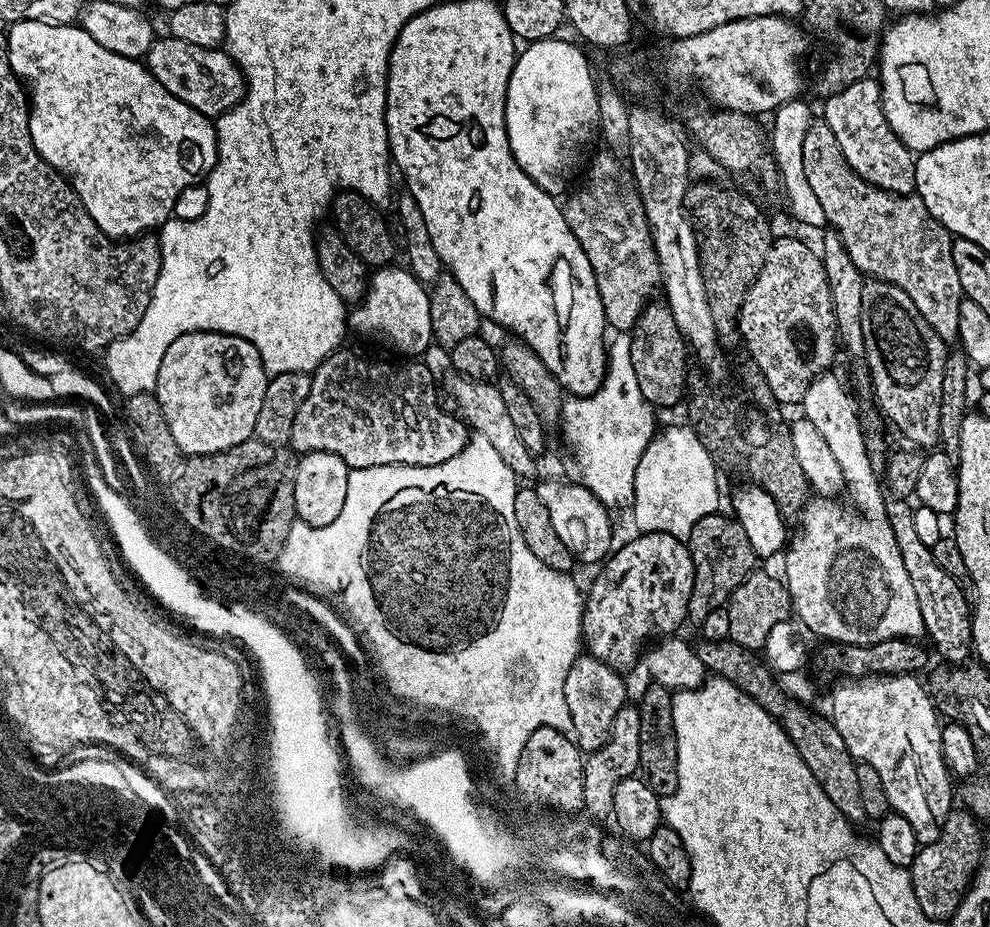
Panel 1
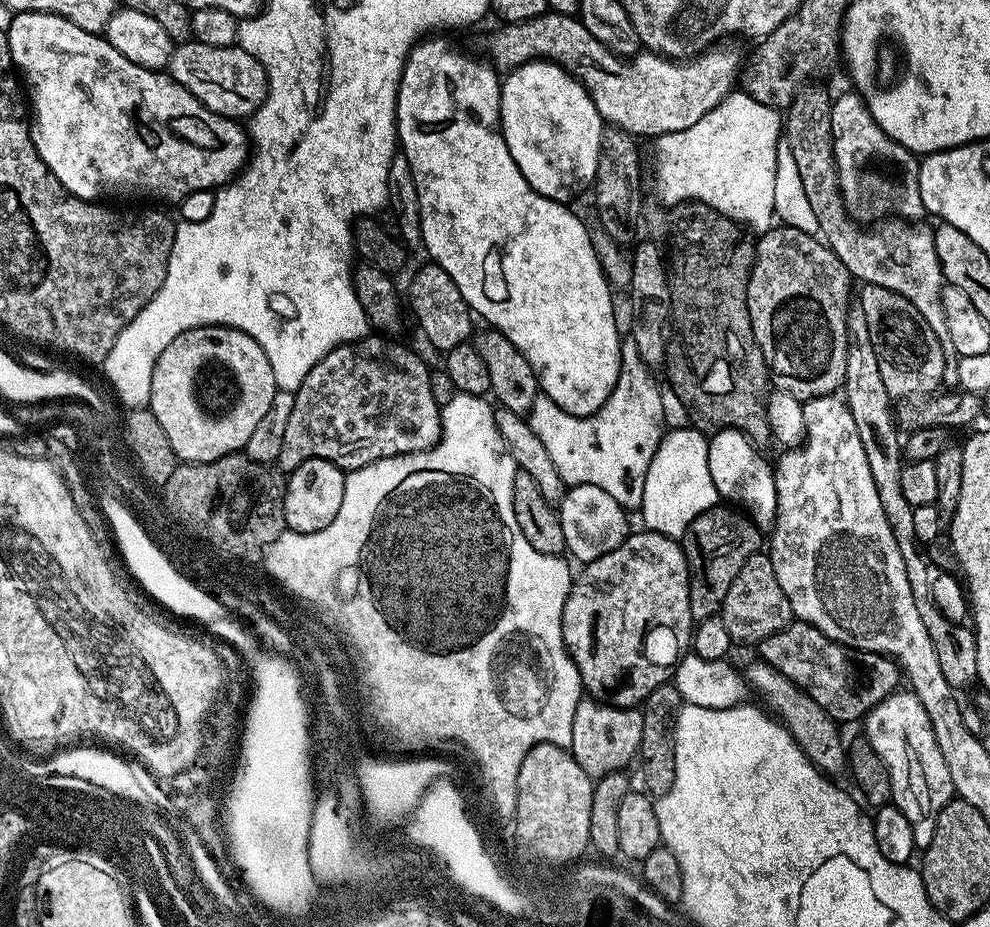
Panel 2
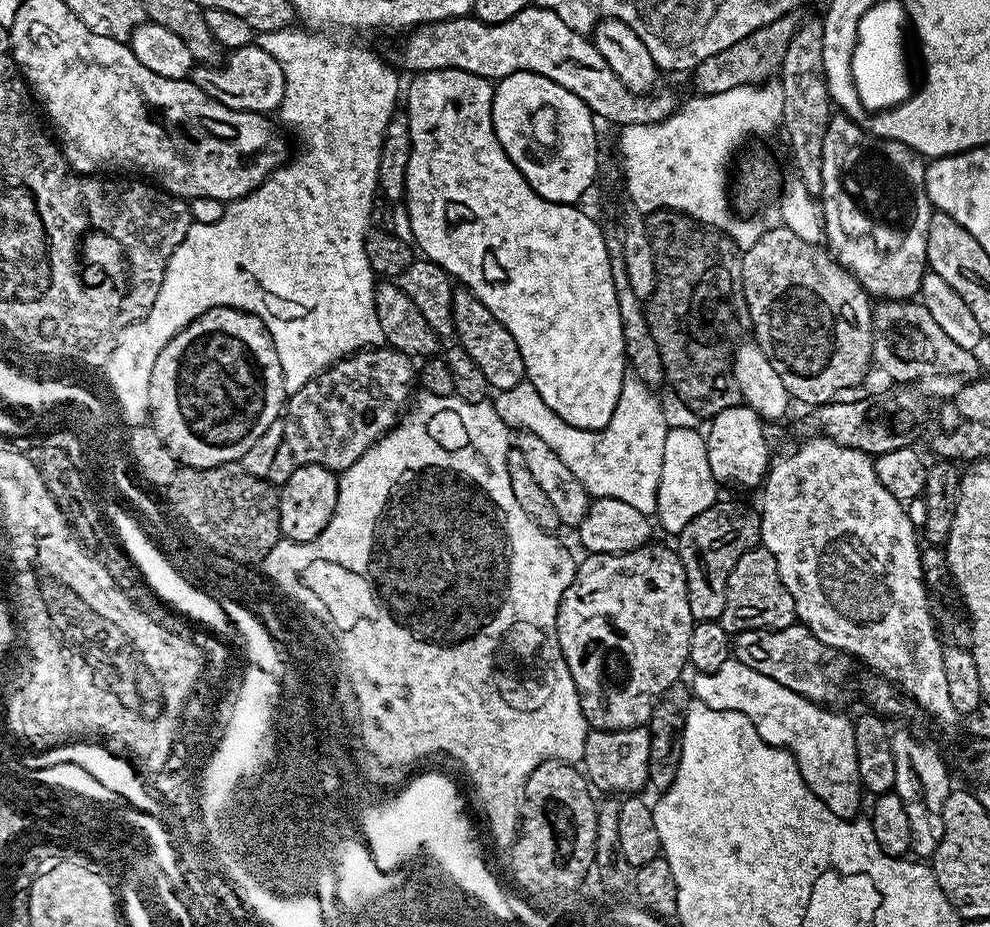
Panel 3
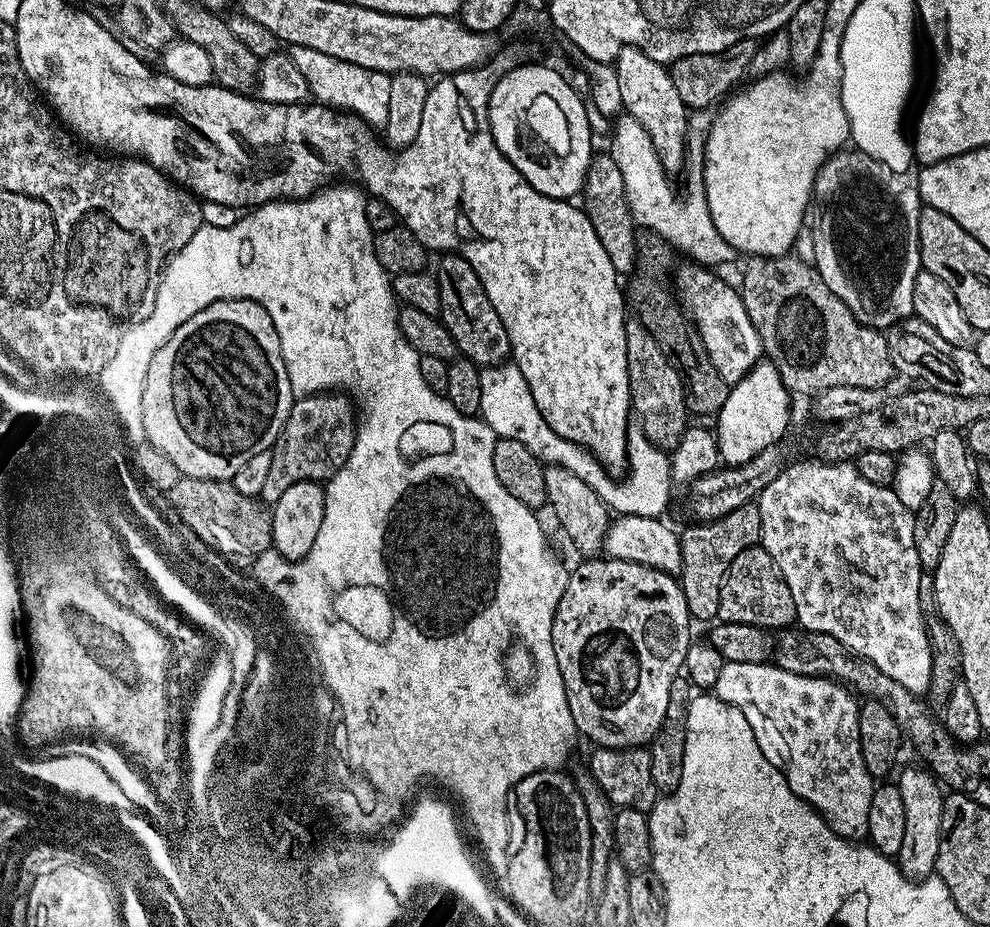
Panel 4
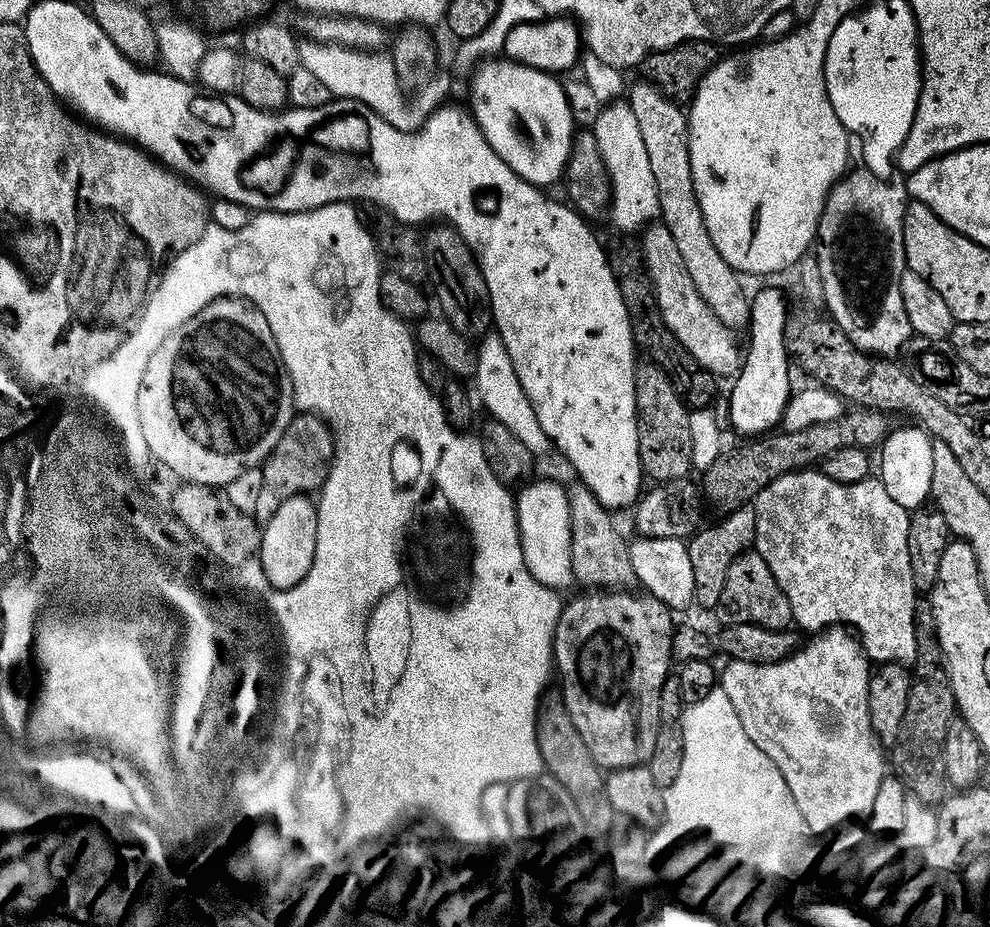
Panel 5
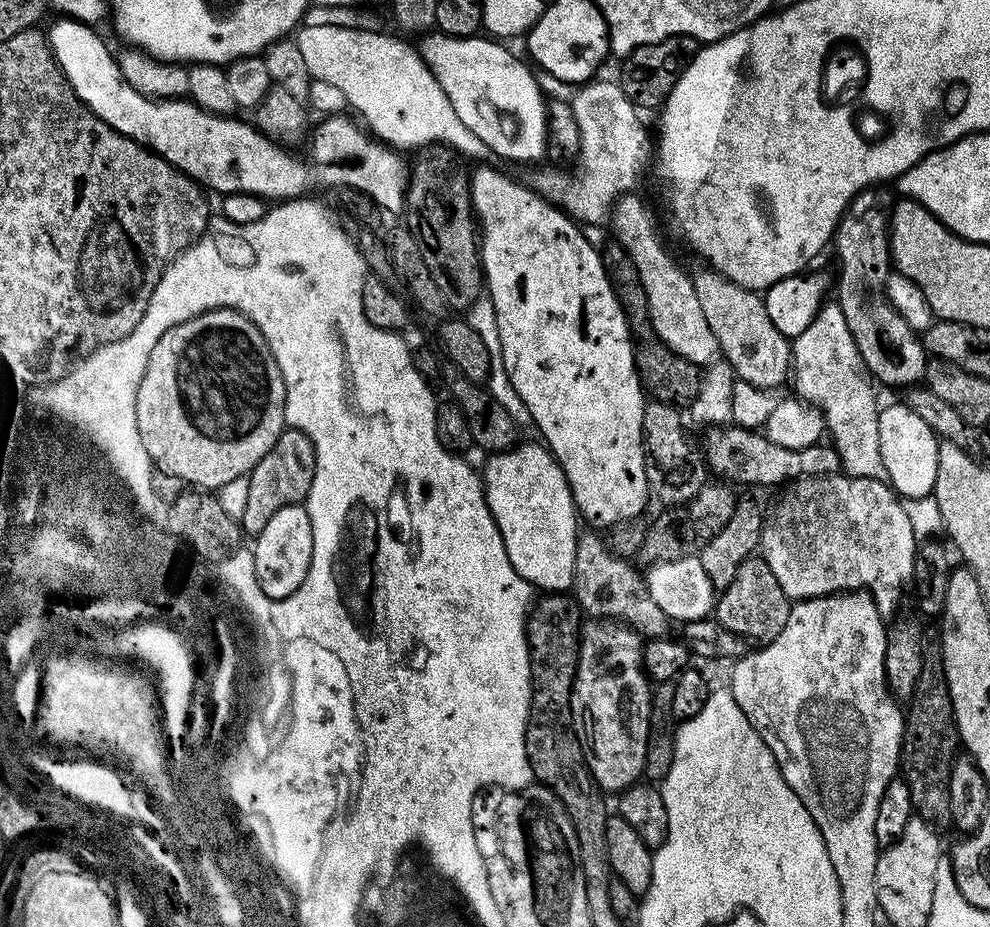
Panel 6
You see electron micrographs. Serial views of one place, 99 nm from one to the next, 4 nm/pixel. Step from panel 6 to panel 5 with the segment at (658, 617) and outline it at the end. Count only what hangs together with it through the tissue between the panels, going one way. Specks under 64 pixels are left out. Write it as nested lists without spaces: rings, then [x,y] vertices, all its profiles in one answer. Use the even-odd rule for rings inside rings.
[[[573,483],[573,488],[567,489],[568,505],[570,506],[570,562],[572,563],[572,579],[577,585],[585,584],[588,590],[628,590],[637,583],[634,566],[628,553],[629,541],[624,540],[622,533],[616,529],[612,521],[613,513],[604,508],[594,498],[594,494],[586,485]]]

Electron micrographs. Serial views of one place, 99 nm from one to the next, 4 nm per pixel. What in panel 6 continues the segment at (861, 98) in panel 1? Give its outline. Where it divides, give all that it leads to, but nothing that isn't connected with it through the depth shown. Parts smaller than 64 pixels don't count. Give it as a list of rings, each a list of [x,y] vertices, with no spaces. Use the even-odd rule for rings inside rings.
[[[880,190],[859,192],[848,203],[845,212],[834,233],[836,260],[840,263],[840,273],[834,276],[835,303],[842,306],[846,314],[846,324],[854,342],[862,354],[867,371],[872,372],[884,384],[892,388],[911,389],[927,377],[930,359],[921,337],[894,310],[888,296],[888,275],[894,271],[892,247],[888,244],[890,231],[890,212],[894,200]],[[868,336],[880,336],[877,340],[868,340]]]

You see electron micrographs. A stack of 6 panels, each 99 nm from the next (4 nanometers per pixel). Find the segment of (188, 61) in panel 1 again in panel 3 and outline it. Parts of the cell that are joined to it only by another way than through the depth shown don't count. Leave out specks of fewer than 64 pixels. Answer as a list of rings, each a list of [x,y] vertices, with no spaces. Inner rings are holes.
[[[256,42],[247,44],[245,48],[229,51],[223,66],[193,67],[190,79],[210,98],[222,102],[222,106],[243,112],[275,113],[284,100],[286,90],[282,66],[274,58],[270,58],[270,54],[266,54],[266,50],[262,50]]]

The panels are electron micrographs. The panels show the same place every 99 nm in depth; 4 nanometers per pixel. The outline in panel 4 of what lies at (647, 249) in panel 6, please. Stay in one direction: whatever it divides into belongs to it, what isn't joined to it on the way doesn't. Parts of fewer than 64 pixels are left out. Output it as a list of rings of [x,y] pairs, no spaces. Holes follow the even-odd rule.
[[[684,262],[681,268],[679,265],[675,269],[674,291],[680,307],[696,325],[702,346],[706,346],[706,354],[710,354],[710,362],[714,362],[714,370],[722,374],[729,386],[733,386],[761,362],[760,335],[758,330],[754,330],[754,322],[750,322],[750,314],[746,314],[743,295],[712,272],[715,271],[711,267]]]

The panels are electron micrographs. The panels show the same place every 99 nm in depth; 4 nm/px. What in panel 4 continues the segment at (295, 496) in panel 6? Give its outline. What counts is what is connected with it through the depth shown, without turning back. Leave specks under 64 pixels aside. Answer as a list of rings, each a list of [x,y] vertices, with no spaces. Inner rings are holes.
[[[339,391],[315,392],[312,396],[301,396],[295,401],[270,449],[270,470],[266,483],[262,485],[259,499],[271,506],[282,498],[282,493],[290,490],[294,482],[314,480],[327,482],[350,458],[354,446],[358,423],[354,404],[347,395]]]

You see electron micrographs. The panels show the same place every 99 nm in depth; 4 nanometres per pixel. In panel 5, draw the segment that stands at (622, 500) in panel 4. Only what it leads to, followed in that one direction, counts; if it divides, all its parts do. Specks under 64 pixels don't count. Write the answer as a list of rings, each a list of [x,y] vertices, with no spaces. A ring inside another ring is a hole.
[[[489,330],[484,333],[483,336],[479,337],[478,343],[475,345],[476,350],[476,374],[474,377],[474,383],[476,383],[476,392],[475,395],[478,397],[480,395],[480,400],[484,403],[484,408],[488,411],[487,415],[491,417],[493,420],[497,420],[498,422],[502,422],[502,426],[506,426],[507,429],[513,432],[514,435],[522,441],[522,446],[526,446],[526,450],[530,450],[534,454],[540,454],[540,452],[549,451],[550,441],[546,438],[546,434],[542,430],[542,426],[538,426],[538,417],[534,415],[534,406],[530,406],[530,398],[526,398],[526,390],[522,390],[522,382],[518,382],[518,374],[514,374],[514,362],[510,358],[510,350],[506,350],[506,346],[502,342],[502,338],[500,337],[500,333],[495,330]]]

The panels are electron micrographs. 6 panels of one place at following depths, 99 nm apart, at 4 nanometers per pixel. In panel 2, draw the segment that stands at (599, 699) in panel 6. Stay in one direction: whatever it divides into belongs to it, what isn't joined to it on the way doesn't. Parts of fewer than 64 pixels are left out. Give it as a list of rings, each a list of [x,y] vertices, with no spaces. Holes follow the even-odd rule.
[[[647,530],[633,531],[614,550],[602,554],[596,560],[583,565],[584,573],[575,577],[570,594],[566,598],[566,606],[562,610],[562,638],[568,647],[570,658],[580,675],[580,683],[585,693],[596,698],[607,698],[618,708],[631,708],[643,705],[644,700],[659,684],[669,683],[676,663],[680,661],[682,653],[689,647],[694,621],[690,614],[690,590],[688,589],[688,560],[684,556],[684,549],[671,536],[663,536],[657,532]]]

